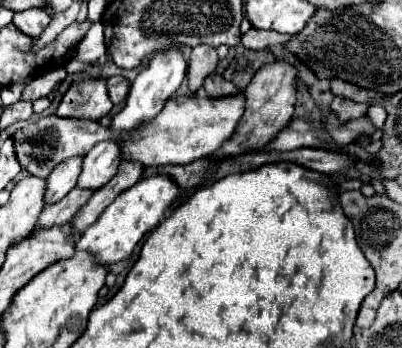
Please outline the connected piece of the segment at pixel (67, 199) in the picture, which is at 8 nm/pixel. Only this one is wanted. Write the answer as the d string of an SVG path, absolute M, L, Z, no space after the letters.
M73 189L69 191L59 203L49 205L41 211L37 225L33 227L33 233L41 231L41 229L51 229L55 225L65 225L73 219L73 215L79 211L81 205L87 203L87 199L93 195L93 191L89 189Z

